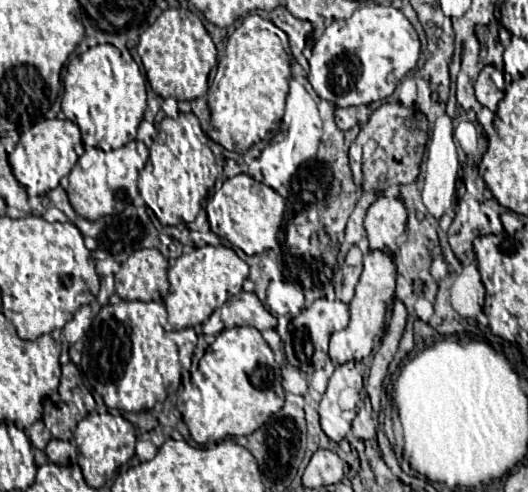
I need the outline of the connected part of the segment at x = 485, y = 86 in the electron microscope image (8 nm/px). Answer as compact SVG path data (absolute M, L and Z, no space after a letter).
M492 65L484 67L474 83L474 89L476 89L476 99L488 107L490 111L496 111L498 103L502 101L502 97L505 94L505 79L504 72L498 69L494 69Z

